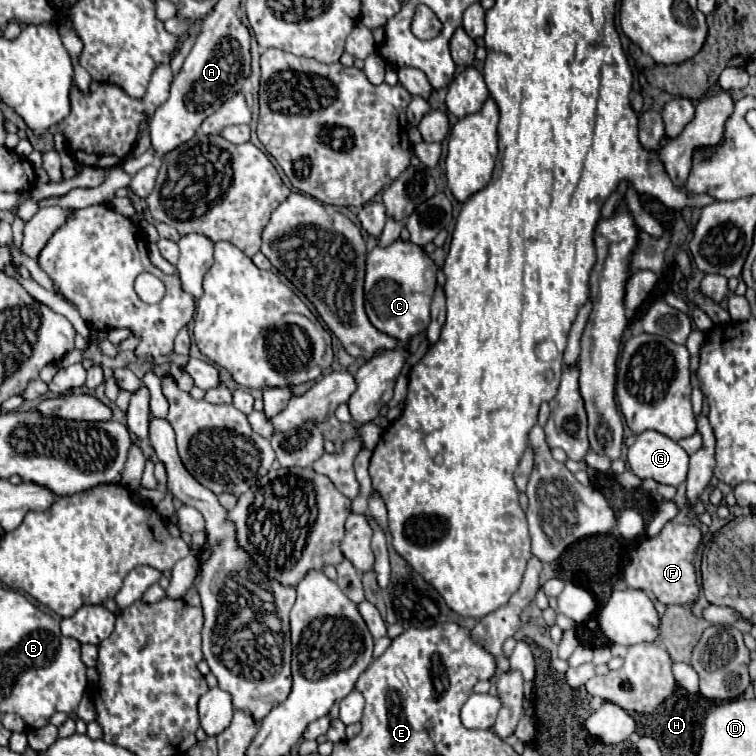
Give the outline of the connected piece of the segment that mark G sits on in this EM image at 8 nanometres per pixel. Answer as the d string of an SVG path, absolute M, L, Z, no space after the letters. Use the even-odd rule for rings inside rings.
M646 430L646 432L638 434L636 442L628 448L628 464L630 464L630 470L638 478L650 478L650 480L656 480L658 484L668 484L668 486L682 484L688 474L686 450L676 440L672 440L660 432L654 432L654 430Z

